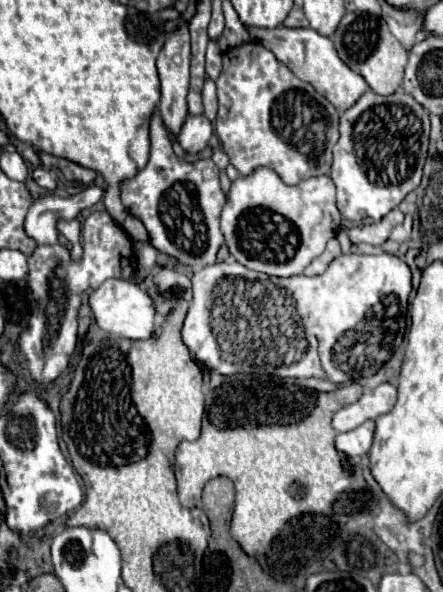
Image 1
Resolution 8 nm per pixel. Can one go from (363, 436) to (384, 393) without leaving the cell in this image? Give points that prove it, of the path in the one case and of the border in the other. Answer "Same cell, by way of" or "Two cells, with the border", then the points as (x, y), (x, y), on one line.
Two cells, with the border (338, 433), (349, 432), (349, 430), (354, 430), (355, 428), (361, 426), (363, 422), (374, 419)

